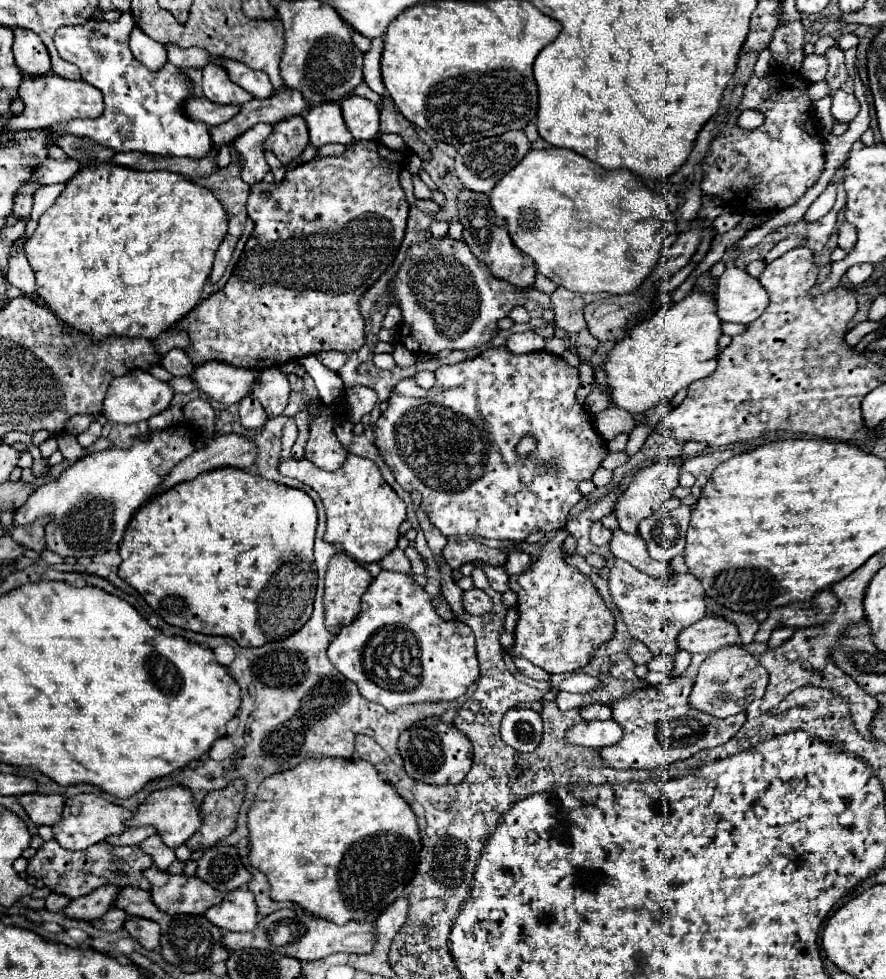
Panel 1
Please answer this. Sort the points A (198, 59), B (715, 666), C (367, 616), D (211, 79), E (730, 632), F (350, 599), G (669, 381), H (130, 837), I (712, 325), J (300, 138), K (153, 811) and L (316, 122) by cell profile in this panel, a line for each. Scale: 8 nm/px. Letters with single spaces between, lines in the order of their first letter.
A
B
C
D
E
F
G I
H
J
K
L

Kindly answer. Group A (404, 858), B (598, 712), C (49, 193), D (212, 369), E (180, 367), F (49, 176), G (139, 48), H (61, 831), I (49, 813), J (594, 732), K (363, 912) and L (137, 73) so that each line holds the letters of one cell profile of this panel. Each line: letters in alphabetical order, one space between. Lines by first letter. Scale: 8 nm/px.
A K
B
C
D
E
F
G
H
I
J
L

